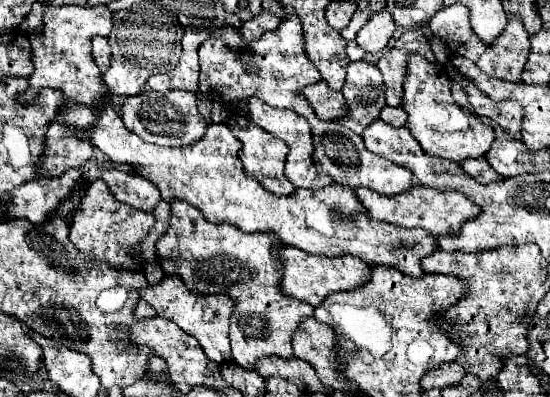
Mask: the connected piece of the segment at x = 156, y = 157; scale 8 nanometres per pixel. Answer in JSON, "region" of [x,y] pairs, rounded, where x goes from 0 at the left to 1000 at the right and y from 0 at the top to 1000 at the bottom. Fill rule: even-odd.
{"region":[[[195,259],[173,320],[158,340],[144,335],[144,345],[165,350],[165,360],[180,370],[202,406],[249,421],[264,451],[289,471],[293,496],[304,511],[315,501],[340,506],[344,516],[358,521],[384,562],[420,562],[445,587],[496,587],[511,612],[533,617],[565,642],[609,647],[638,637],[664,662],[711,668],[736,693],[762,698],[769,688],[762,652],[795,627],[791,592],[780,582],[733,577],[675,552],[645,501],[645,486],[638,486],[638,471],[602,461],[584,481],[540,476],[529,491],[500,496],[442,431],[433,393],[438,358],[424,345],[416,320],[405,310],[384,310],[376,335],[347,365],[285,370],[238,335],[224,315],[220,295],[205,280],[205,264]]]}

